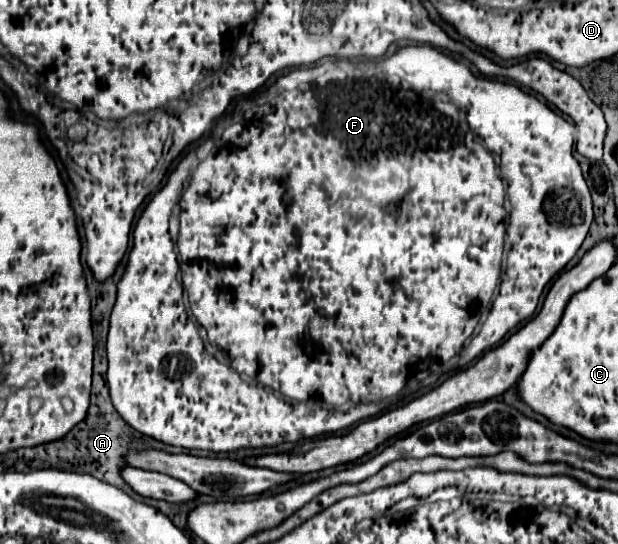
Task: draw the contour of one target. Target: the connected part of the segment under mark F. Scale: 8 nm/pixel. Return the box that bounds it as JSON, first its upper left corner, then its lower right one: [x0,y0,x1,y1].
[106,44,594,453]

